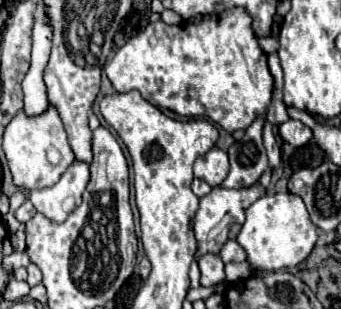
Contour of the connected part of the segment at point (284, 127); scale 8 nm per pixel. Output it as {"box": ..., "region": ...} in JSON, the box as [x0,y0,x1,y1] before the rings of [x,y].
{"box":[278,119,312,147],"region":[[[288,119],[286,123],[282,123],[278,127],[278,133],[292,147],[302,147],[312,139],[312,131],[306,125],[302,125],[300,121],[296,121],[296,119]]]}

